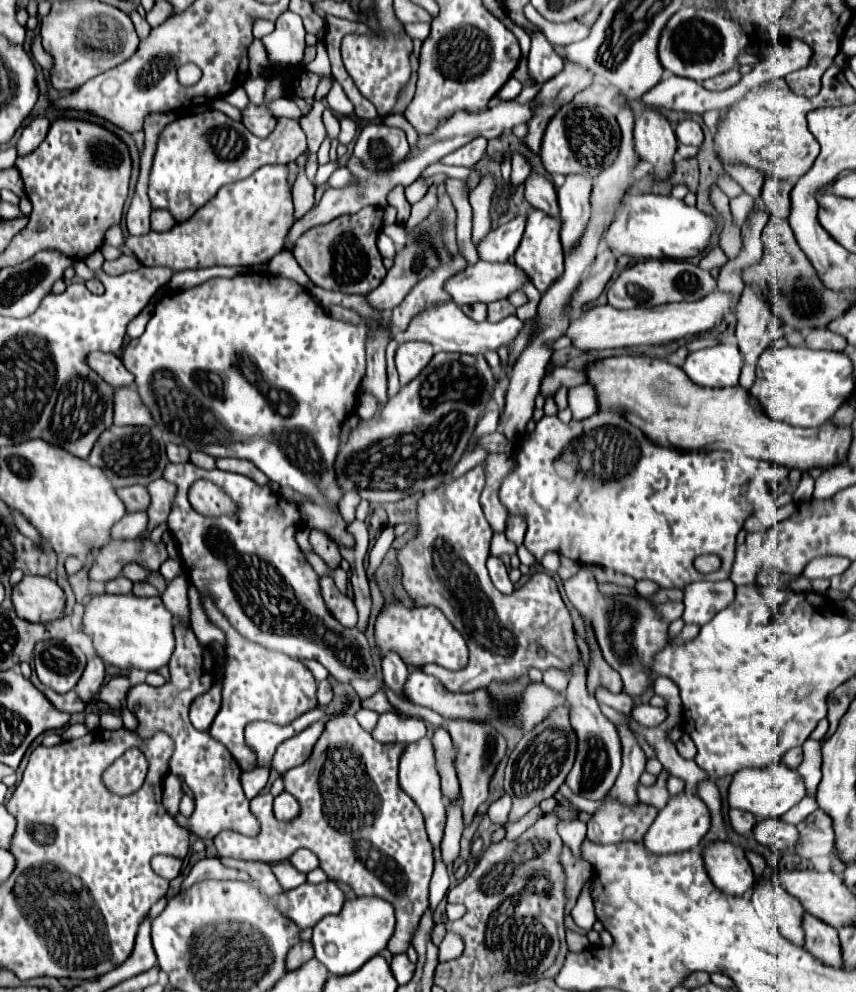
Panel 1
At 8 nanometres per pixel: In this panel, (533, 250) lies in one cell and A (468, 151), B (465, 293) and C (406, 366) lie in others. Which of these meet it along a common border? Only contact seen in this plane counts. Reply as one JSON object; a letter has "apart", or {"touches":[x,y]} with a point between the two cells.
{"A":"apart","B":{"touches":[524,270]},"C":"apart"}

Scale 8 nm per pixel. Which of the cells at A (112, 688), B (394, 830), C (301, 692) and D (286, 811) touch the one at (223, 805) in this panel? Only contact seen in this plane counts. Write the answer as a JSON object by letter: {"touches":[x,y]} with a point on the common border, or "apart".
{"A":{"touches":[125,694]},"B":{"touches":[255,817]},"C":{"touches":[225,747]},"D":"apart"}

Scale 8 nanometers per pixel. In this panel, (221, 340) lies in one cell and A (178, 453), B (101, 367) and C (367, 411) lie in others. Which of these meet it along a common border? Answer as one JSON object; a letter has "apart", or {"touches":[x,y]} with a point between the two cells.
{"A":{"touches":[179,445]},"B":{"touches":[127,369]},"C":{"touches":[356,402]}}

